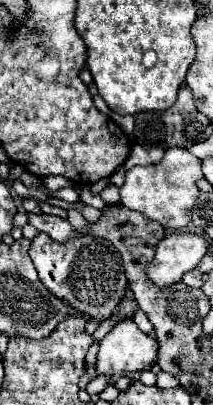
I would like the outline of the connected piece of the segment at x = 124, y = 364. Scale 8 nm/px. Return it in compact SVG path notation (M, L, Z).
M122 320L100 340L96 370L104 376L142 372L152 366L156 354L156 340L144 334L132 320Z

